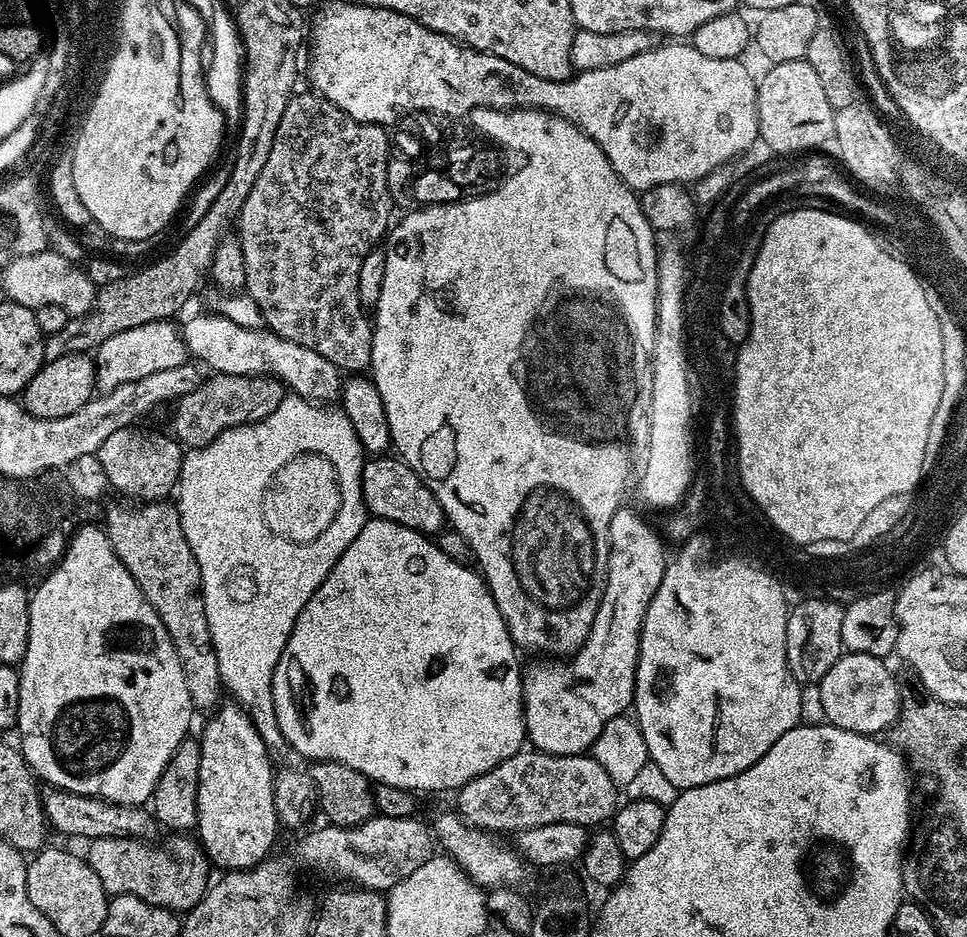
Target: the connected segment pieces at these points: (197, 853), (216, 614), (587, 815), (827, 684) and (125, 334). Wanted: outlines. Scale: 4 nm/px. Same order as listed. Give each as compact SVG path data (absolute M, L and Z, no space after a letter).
M102 836L87 846L86 859L89 866L98 874L109 894L121 896L130 894L142 898L154 906L170 908L177 914L187 913L199 904L210 887L208 880L209 861L199 843L192 838L176 838L172 852L163 852L151 843L130 836Z
M288 394L276 405L276 412L265 420L249 422L243 426L226 428L220 435L201 448L191 449L181 462L180 479L178 483L178 507L182 534L186 534L186 542L190 542L190 550L194 550L194 558L200 571L200 593L204 596L206 606L206 622L210 622L210 638L218 658L218 670L223 687L232 691L231 696L244 712L254 722L258 734L262 734L262 742L266 742L273 757L280 758L286 752L284 735L278 724L278 714L274 714L274 670L278 666L278 658L282 658L282 650L286 650L286 642L294 630L294 622L298 614L310 602L314 590L322 586L322 582L334 570L338 558L342 558L342 550L358 538L362 526L370 519L370 513L362 498L362 470L366 453L358 442L358 434L354 434L354 426L343 411L327 412L327 407L303 400L295 394Z
M521 750L494 766L494 770L462 785L455 793L454 808L467 824L493 834L515 834L554 822L600 826L603 820L611 821L616 814L616 791L618 785L591 754L555 756L549 752Z
M850 651L841 654L834 666L826 670L819 683L825 721L842 730L850 730L863 736L875 737L877 734L887 733L892 725L901 719L902 713L900 684L884 664L887 663L879 656Z
M171 319L150 321L133 329L122 330L102 342L94 352L97 389L107 394L123 384L134 384L138 380L145 380L150 374L186 363L190 353L184 345L181 329L177 325L175 328L174 324Z

